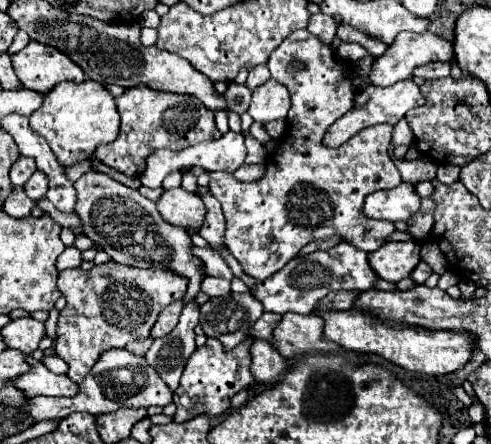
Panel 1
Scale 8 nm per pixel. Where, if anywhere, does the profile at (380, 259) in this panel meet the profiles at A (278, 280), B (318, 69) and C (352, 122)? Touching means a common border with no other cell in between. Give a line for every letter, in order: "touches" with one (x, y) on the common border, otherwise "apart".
A: touches (370, 266)
B: touches (378, 247)
C: apart

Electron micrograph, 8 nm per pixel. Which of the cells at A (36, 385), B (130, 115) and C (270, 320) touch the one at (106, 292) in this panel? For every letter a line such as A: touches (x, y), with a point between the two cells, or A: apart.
A: touches (71, 379)
B: apart
C: apart

